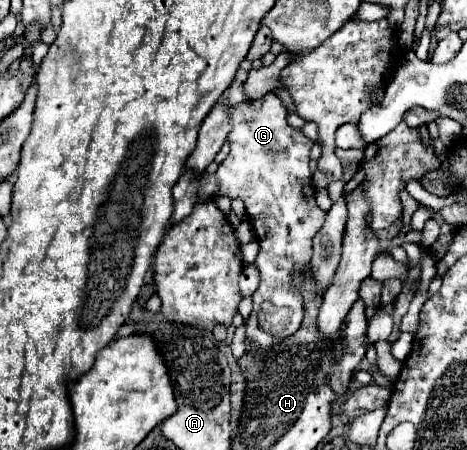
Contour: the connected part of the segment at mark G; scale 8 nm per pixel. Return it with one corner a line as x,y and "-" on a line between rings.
265,95
227,109
233,129
229,131
231,151
219,169
199,179
199,203
213,197
241,199
247,219
257,235
259,255
255,267
261,275
259,289
251,295
253,311
245,321
247,351
257,347
261,353
275,343
293,335
303,321
303,297
293,283
293,271
305,273
311,261
311,239
323,227
327,211
323,211
313,191
309,149
313,141
287,123
287,111
277,95

